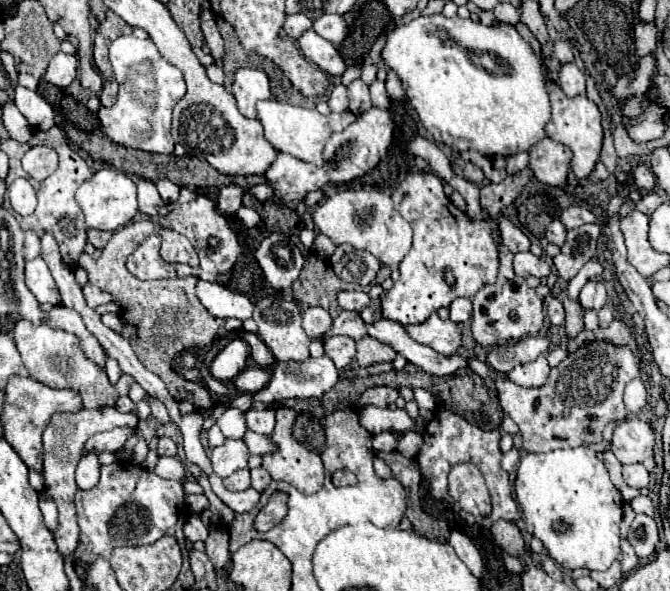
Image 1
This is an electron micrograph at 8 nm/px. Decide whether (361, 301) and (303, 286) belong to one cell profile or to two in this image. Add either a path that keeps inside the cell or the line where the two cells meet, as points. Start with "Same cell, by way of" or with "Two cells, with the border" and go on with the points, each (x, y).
Two cells, with the border (343, 310), (340, 307), (340, 304), (337, 302), (337, 294), (340, 291), (359, 290), (361, 288)

